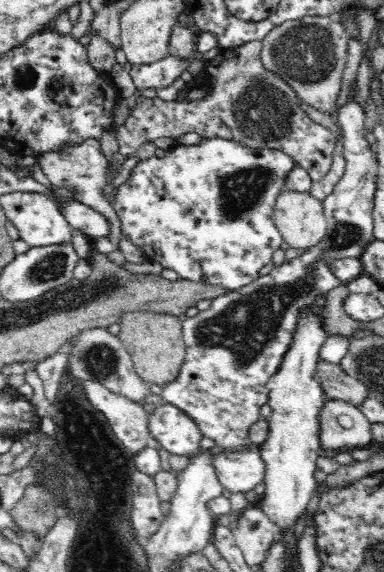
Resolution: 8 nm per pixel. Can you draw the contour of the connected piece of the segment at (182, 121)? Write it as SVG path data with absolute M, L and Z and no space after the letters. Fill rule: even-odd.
M250 41L236 48L221 49L215 57L211 57L209 61L205 62L206 69L203 69L201 77L193 78L205 90L205 97L199 97L193 101L180 101L180 99L163 101L159 97L143 97L138 93L133 111L130 110L125 123L115 129L119 153L127 159L135 155L136 149L143 142L151 142L160 137L177 139L188 132L195 132L201 137L221 137L241 142L250 148L267 148L291 154L297 160L297 165L307 170L313 181L318 182L323 179L327 171L331 169L331 157L333 157L333 148L337 137L333 131L315 123L303 111L302 100L289 83L285 82L275 71L265 68L260 56L262 47L261 41Z

